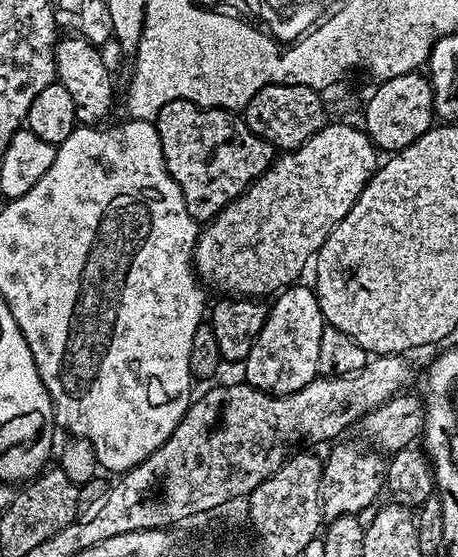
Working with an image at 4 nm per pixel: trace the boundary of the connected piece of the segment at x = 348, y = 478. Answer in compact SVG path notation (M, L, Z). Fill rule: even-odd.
M336 442L329 447L333 448L329 450L328 457L326 455L323 457L320 470L320 511L323 519L328 522L340 516L364 514L368 507L371 509L377 503L375 500L380 496L380 488L382 492L386 484L386 460L383 455L372 450L365 450L363 447L360 449L356 444L340 443L344 442Z

